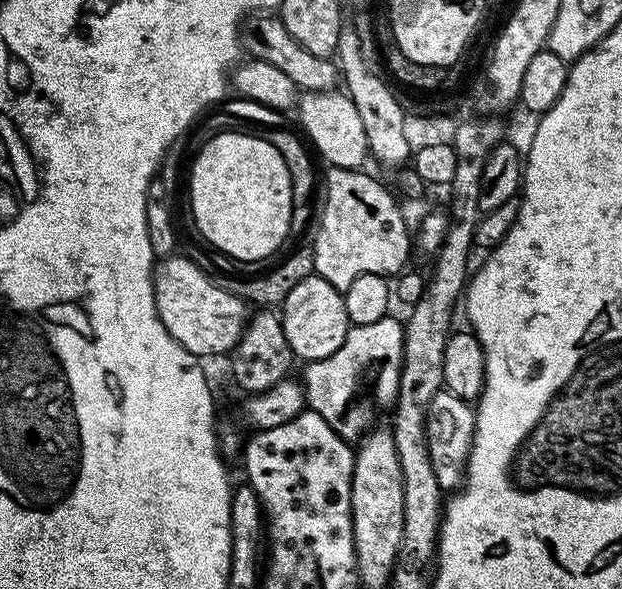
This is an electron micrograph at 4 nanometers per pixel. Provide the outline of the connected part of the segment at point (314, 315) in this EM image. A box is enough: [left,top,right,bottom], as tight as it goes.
[279,274,350,362]

